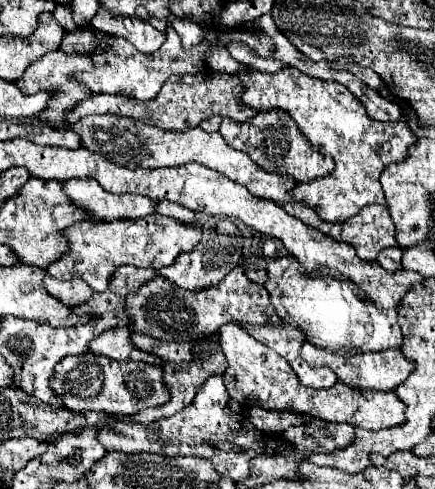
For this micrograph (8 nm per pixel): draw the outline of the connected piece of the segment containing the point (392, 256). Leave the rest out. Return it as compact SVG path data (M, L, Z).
M386 247L380 251L378 255L378 263L386 269L386 271L394 271L394 269L400 269L400 257L402 257L402 249L400 247Z

